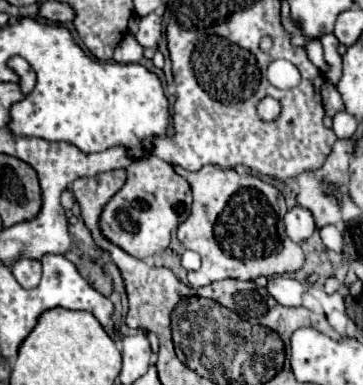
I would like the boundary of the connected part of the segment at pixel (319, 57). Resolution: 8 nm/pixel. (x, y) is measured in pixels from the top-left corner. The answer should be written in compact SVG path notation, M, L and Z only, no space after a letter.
M312 39L305 46L305 50L309 59L311 59L311 63L317 67L317 69L321 69L323 73L327 73L329 71L329 65L327 65L327 61L323 59L323 48L319 39Z

